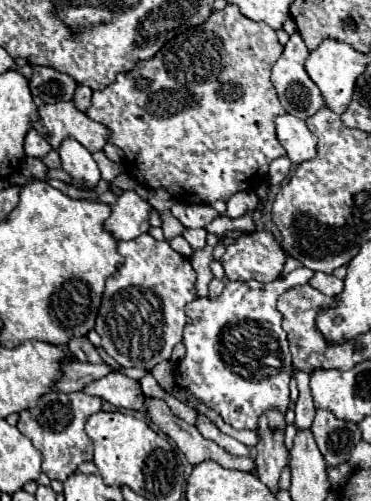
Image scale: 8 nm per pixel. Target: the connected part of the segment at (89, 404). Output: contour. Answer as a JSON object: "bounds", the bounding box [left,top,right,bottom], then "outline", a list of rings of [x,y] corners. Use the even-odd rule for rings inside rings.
{"bounds":[16,390,102,482],"outline":[[[52,390],[50,394],[42,396],[38,406],[24,410],[20,414],[20,422],[16,424],[18,430],[32,440],[32,444],[38,448],[38,452],[44,456],[42,472],[50,480],[64,482],[82,462],[92,460],[92,440],[84,432],[86,420],[96,414],[102,406],[102,400],[98,396],[88,396],[84,392],[58,392]]]}

